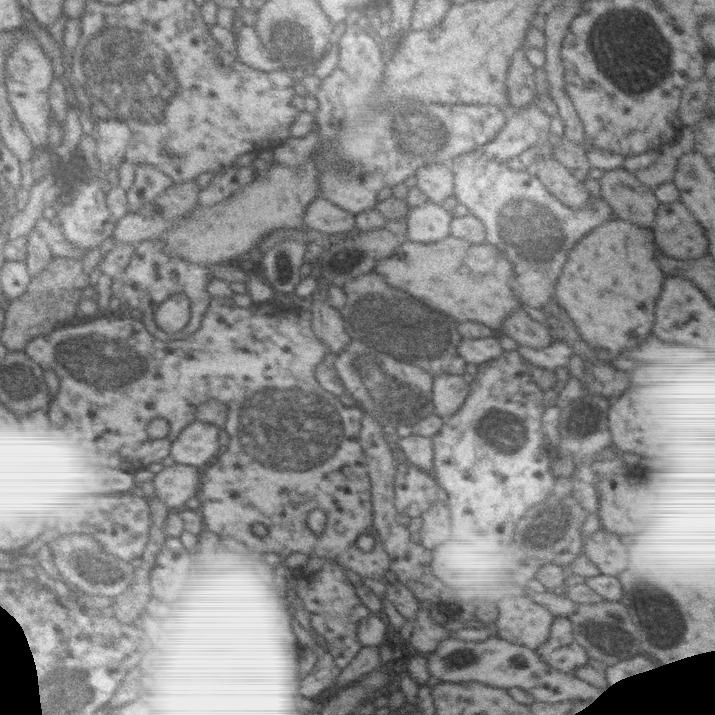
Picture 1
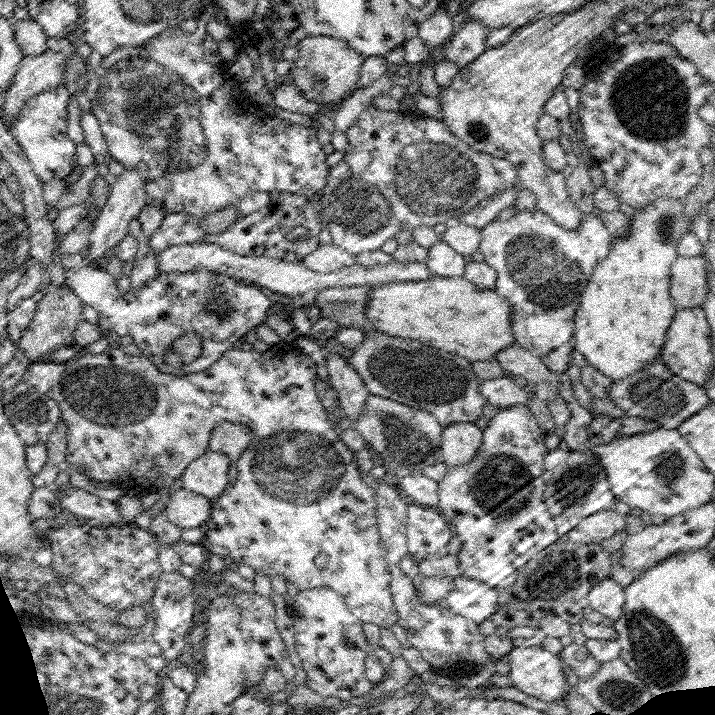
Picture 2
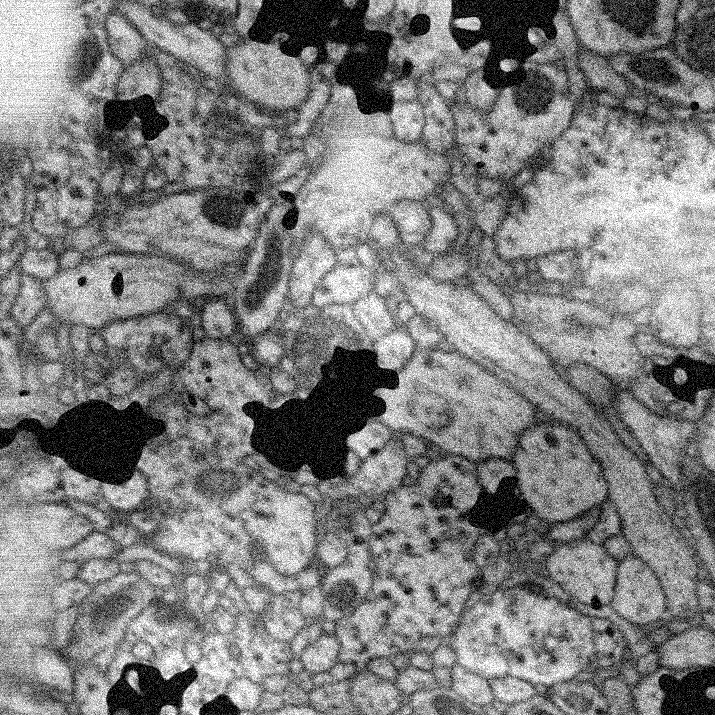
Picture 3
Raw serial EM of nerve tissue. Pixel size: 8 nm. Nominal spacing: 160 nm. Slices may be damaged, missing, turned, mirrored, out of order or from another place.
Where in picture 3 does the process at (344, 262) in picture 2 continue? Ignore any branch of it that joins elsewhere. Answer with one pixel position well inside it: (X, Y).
(345, 284)

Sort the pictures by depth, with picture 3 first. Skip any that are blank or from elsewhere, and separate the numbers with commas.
3, 1, 2

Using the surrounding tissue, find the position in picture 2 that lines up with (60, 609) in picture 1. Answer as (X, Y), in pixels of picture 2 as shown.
(62, 642)

